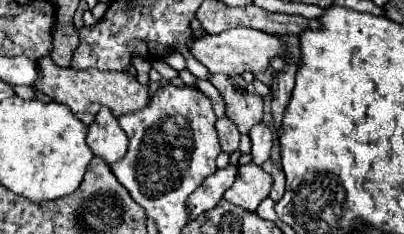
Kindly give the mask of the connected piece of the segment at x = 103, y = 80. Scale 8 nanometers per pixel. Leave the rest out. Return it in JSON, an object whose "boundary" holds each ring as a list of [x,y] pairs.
{"boundary":[[[50,57],[40,59],[40,69],[42,69],[42,77],[34,83],[34,87],[42,89],[52,101],[68,105],[84,125],[92,125],[102,105],[106,105],[114,117],[122,117],[124,113],[134,113],[136,109],[144,109],[144,105],[150,101],[148,85],[138,83],[138,79],[126,71],[124,73],[100,71],[100,69],[76,71],[72,67],[56,65]]]}

